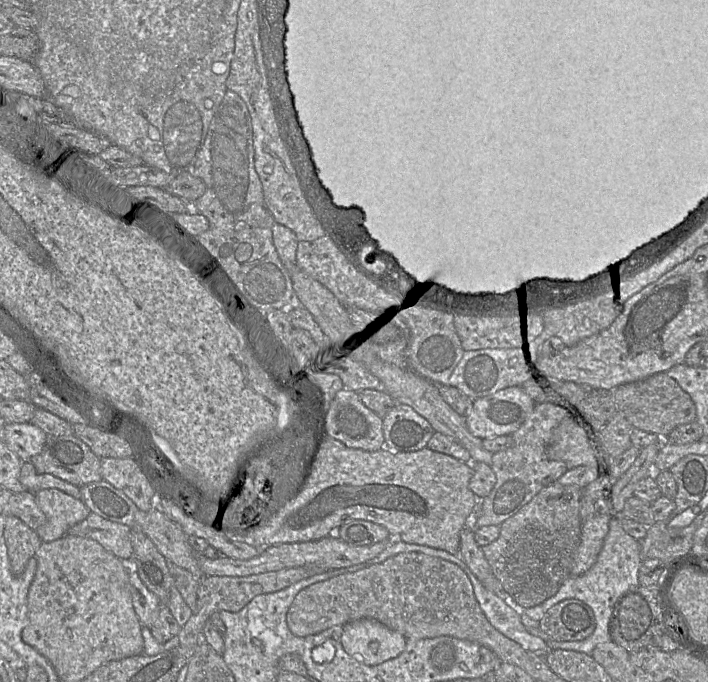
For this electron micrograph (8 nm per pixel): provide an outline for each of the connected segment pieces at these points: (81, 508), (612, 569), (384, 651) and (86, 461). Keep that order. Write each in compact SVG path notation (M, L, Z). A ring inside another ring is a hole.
M51 488L34 493L46 521L36 529L42 542L51 542L67 535L68 530L91 513L81 499Z
M620 516L613 517L609 523L609 531L604 538L603 546L598 554L596 563L583 575L569 577L559 588L557 593L543 603L521 610L521 621L526 630L533 636L541 638L549 650L571 650L592 656L595 647L610 641L609 626L616 602L629 589L639 584L639 570L641 566L640 542L628 535L622 528ZM566 599L578 599L586 603L593 611L596 627L591 636L581 641L557 641L544 633L539 621L552 606Z
M360 619L344 625L341 644L347 654L368 666L379 665L398 657L407 639L373 619Z
M48 435L41 452L30 462L39 473L52 474L78 487L102 480L101 458L74 435Z

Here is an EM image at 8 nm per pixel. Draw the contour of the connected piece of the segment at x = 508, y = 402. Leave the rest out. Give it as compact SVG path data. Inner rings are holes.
M520 386L508 387L475 399L465 420L470 433L482 440L512 435L534 406L534 400Z

